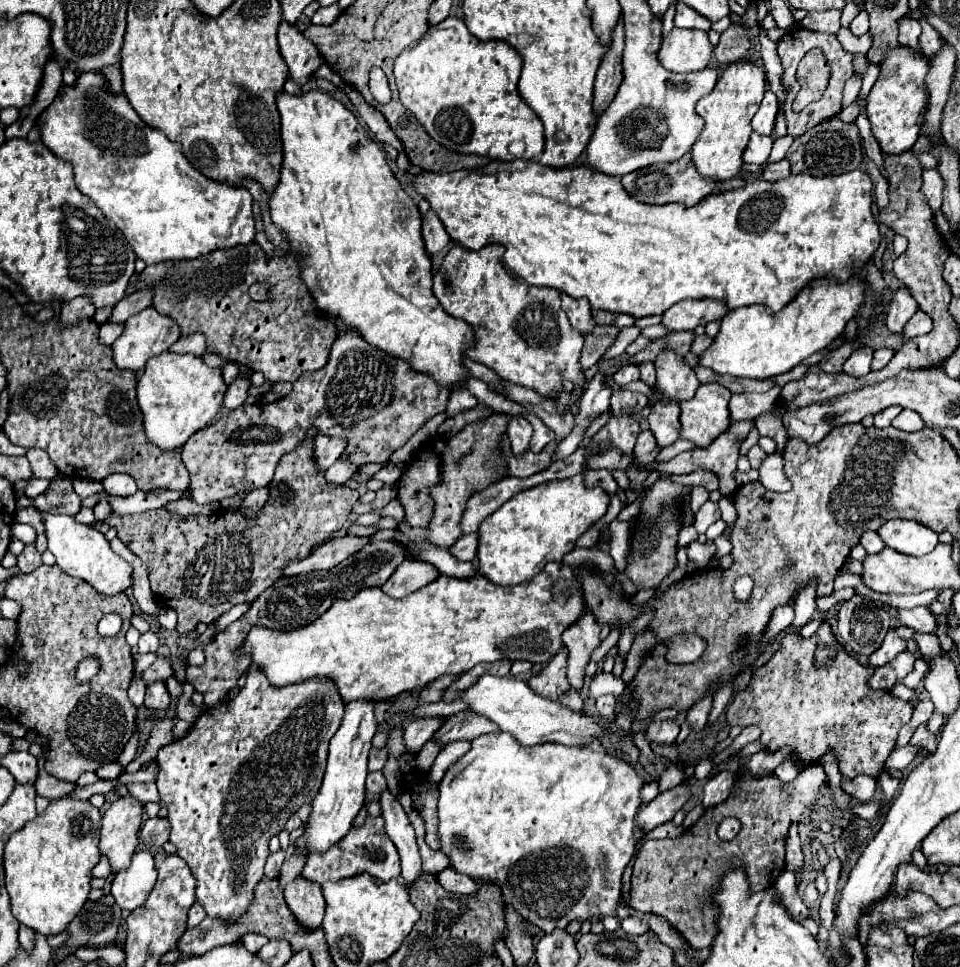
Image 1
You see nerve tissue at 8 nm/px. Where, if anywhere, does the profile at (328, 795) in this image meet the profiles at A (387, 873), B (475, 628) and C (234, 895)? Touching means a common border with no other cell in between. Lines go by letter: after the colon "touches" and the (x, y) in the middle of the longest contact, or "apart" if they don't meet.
A: touches (333, 845)
B: touches (360, 699)
C: touches (327, 754)

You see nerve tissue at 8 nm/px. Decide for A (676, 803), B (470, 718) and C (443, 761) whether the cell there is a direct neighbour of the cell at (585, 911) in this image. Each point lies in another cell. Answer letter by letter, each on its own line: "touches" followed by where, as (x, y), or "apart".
A: touches (636, 814)
B: touches (485, 733)
C: touches (455, 761)

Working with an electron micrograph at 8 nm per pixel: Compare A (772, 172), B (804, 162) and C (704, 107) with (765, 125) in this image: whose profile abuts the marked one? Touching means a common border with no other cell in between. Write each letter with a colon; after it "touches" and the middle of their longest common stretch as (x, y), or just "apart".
A: apart
B: apart
C: touches (756, 110)

